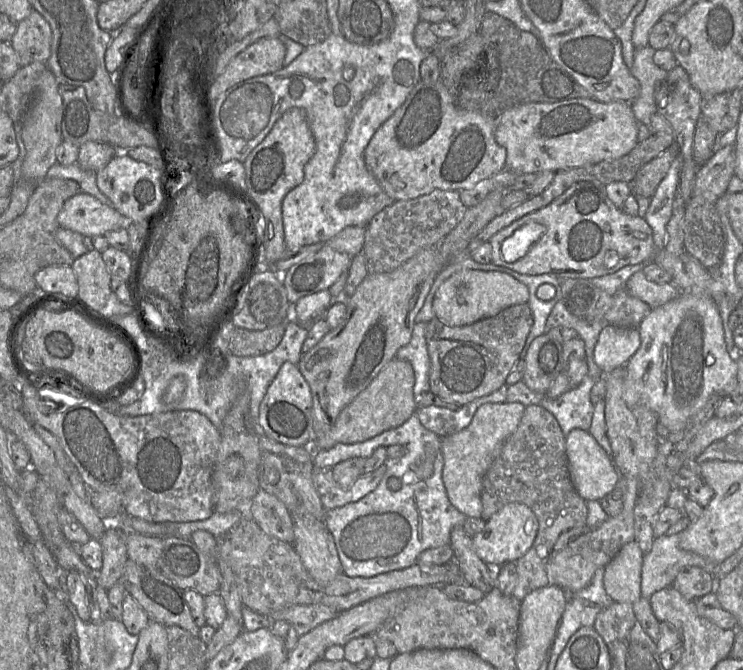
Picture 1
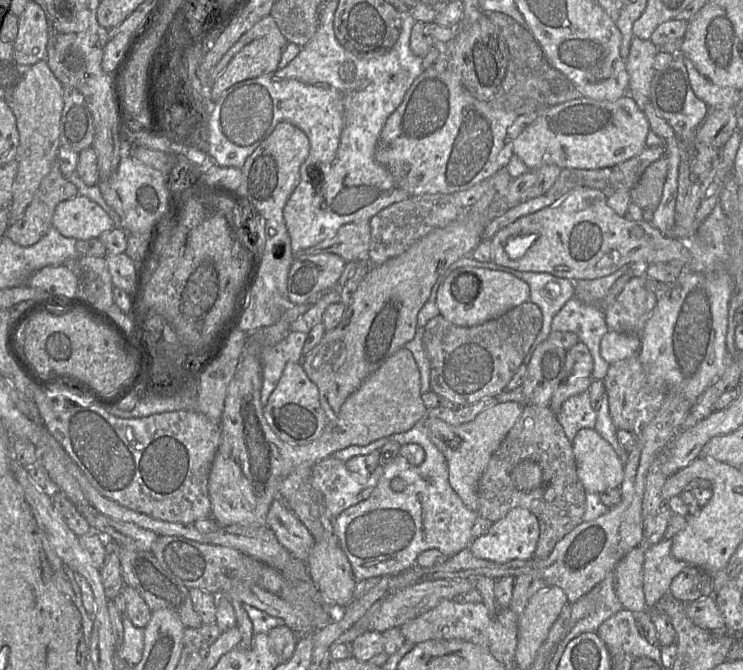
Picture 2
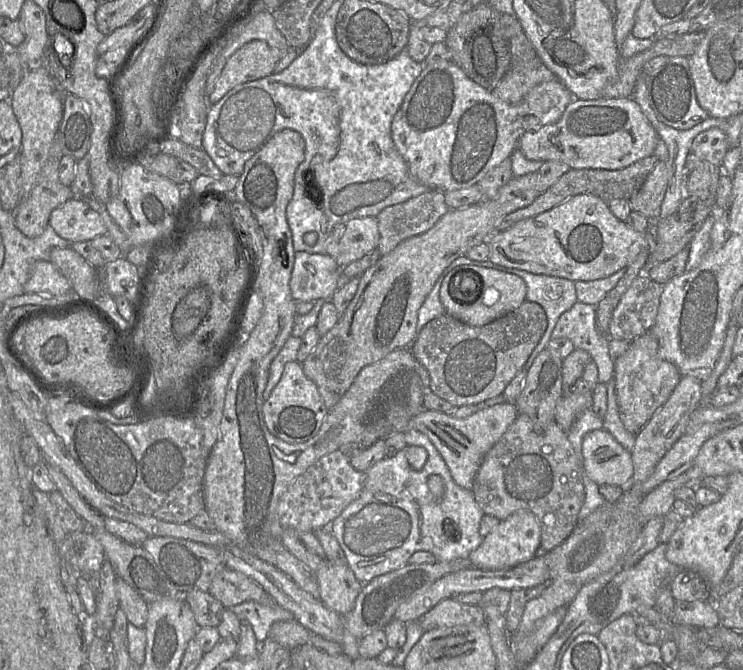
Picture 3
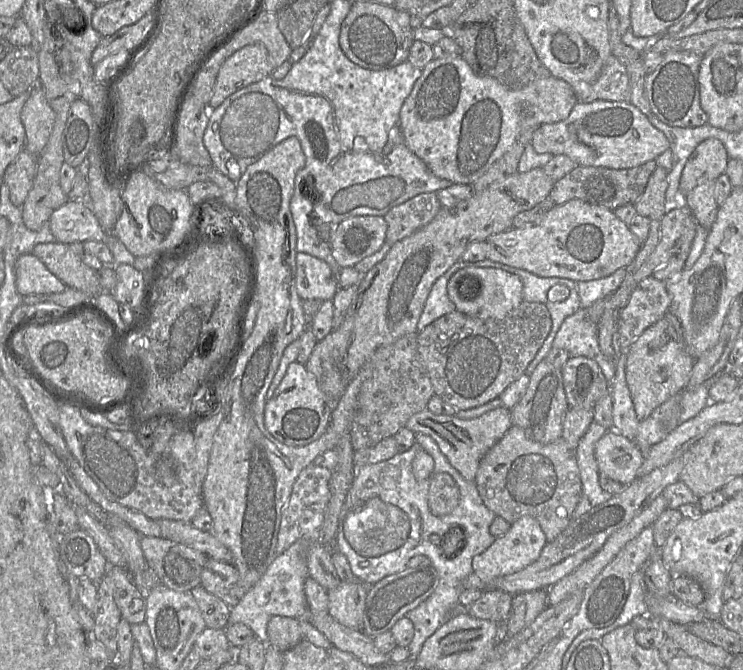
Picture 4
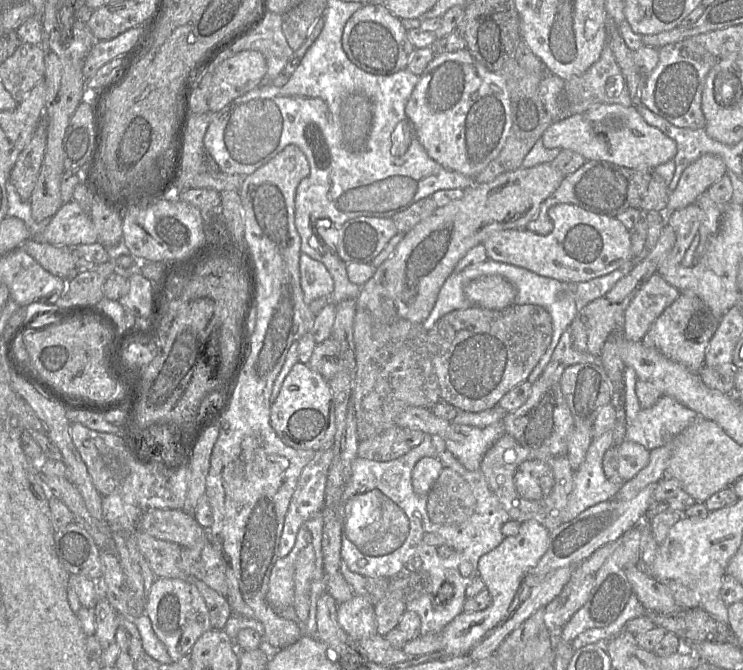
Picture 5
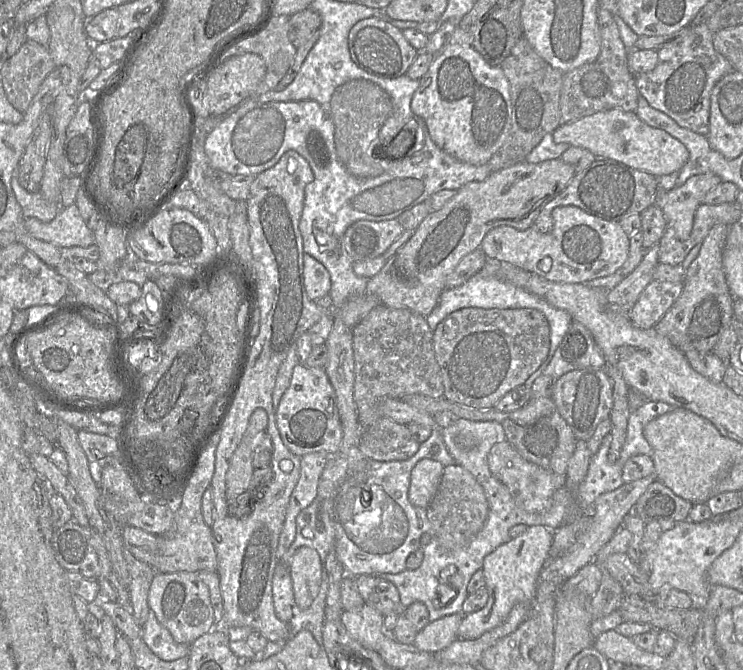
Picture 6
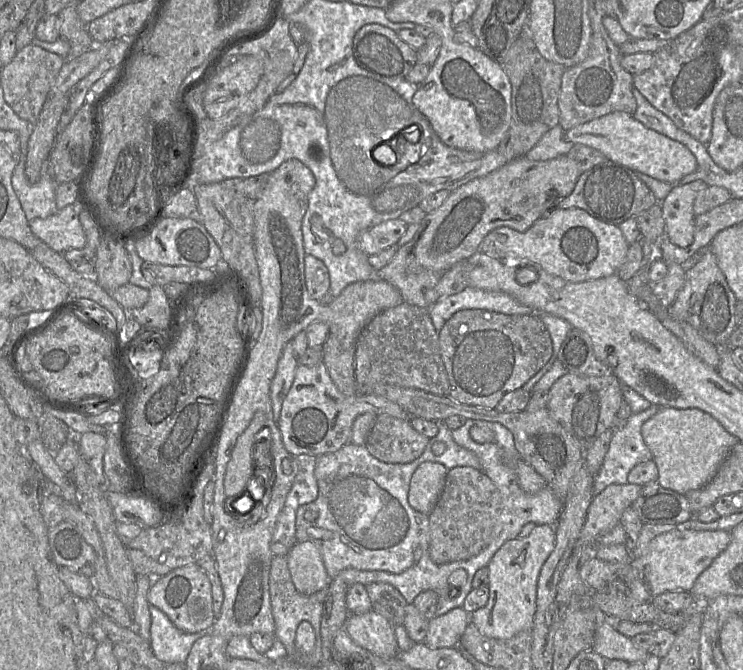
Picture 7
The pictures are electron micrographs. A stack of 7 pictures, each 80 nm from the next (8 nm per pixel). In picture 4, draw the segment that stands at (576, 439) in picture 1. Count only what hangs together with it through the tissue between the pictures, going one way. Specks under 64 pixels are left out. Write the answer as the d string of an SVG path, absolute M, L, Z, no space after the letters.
M611 429L595 444L595 458L599 475L604 475L626 486L639 473L644 455L638 445Z

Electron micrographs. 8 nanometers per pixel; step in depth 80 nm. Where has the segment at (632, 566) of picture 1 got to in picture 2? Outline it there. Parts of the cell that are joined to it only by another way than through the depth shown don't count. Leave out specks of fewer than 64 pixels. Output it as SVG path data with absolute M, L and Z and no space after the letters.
M641 545L630 550L613 571L617 597L632 612L650 611L643 591L644 550Z

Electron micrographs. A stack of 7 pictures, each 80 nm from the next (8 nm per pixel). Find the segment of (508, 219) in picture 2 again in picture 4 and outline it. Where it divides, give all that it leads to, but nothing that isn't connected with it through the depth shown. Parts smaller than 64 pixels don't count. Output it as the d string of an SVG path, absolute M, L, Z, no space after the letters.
M650 160L642 165L627 169L577 166L563 178L554 182L550 193L541 203L532 209L519 212L513 219L513 227L524 227L526 224L538 222L545 212L572 199L580 199L612 211L624 204L634 204L643 193L648 179L656 167L656 160Z

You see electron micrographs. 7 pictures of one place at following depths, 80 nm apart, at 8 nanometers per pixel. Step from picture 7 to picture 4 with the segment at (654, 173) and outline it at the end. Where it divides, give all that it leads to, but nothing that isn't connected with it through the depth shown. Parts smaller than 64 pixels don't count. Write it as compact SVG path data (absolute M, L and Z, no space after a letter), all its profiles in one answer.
M604 100L577 102L565 120L539 126L534 131L530 144L538 154L566 155L578 166L612 169L633 168L656 160L670 148L665 135L633 104Z

